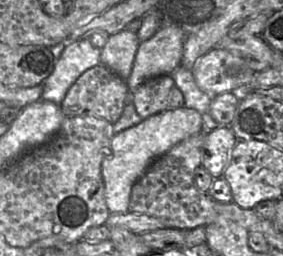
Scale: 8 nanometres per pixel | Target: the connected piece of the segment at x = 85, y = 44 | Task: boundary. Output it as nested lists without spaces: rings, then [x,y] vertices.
[[[89,39],[68,41],[52,74],[42,83],[41,99],[61,105],[76,80],[87,70],[101,64],[100,56],[101,49],[93,46]]]

